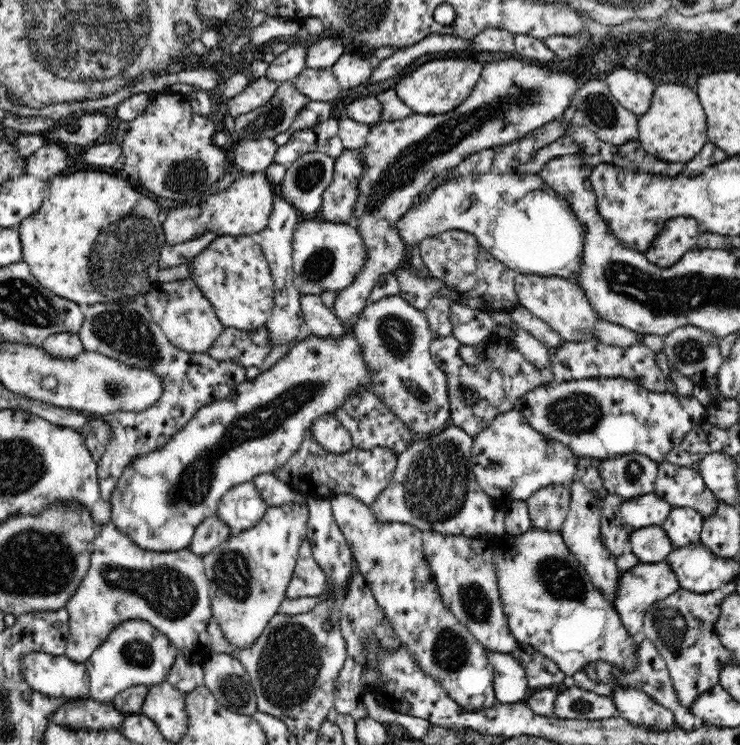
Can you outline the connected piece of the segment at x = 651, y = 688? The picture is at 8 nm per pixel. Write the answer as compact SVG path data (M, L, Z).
M642 638L637 642L637 653L639 656L638 666L631 673L620 673L616 666L613 668L613 676L615 676L615 682L617 684L625 684L630 688L636 688L642 690L645 694L648 694L654 701L658 702L662 706L669 708L674 715L675 724L680 728L694 728L698 725L698 720L690 711L688 707L685 707L680 703L678 699L678 693L674 688L671 676L669 675L669 668L665 663L665 660L660 656L660 651L654 646L653 640L650 638Z

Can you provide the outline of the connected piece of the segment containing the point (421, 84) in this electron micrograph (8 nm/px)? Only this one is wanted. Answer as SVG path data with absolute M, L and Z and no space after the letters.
M465 56L446 59L432 59L421 64L396 84L395 92L403 103L414 113L421 115L439 115L454 110L462 104L480 79L484 63L481 60Z

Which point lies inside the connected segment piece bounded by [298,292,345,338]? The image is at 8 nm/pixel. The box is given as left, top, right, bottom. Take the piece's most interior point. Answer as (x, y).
(320, 319)

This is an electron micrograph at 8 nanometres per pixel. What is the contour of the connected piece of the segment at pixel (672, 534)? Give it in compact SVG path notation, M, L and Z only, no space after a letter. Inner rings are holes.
M674 508L660 527L664 529L674 550L698 543L704 517L691 508Z

